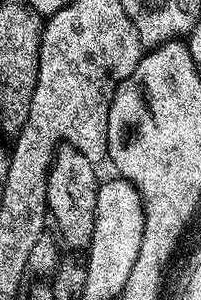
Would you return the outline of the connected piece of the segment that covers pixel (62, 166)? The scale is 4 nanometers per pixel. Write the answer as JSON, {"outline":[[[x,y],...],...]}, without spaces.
{"outline":[[[71,144],[58,145],[51,161],[50,171],[46,173],[46,207],[52,217],[52,224],[58,227],[62,240],[71,248],[71,253],[89,249],[92,230],[96,222],[96,194],[100,175],[95,161],[84,158]]]}

